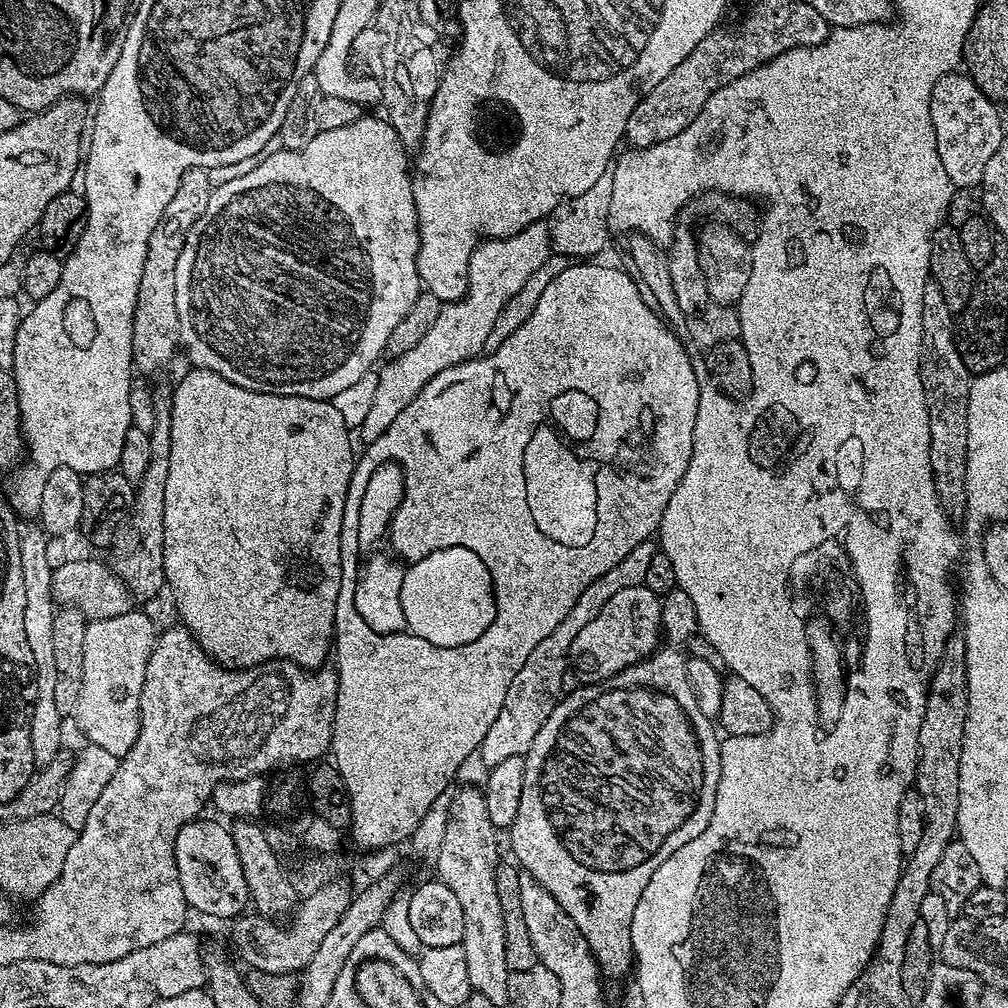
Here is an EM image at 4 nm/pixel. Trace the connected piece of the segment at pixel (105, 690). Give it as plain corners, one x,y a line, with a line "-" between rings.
133,610
88,624
83,651
82,688
74,713
88,744
102,746
110,754
122,757
138,738
140,695
146,676
146,663
156,645
158,627
144,612

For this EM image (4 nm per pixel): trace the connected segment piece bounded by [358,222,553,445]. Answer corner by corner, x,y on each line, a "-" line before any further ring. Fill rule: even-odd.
537,222
522,228
513,236
499,238
484,238
473,247
470,254
470,266
466,277
466,291
462,300
453,300
441,307
438,319
426,338
418,342
418,346
406,350
406,354
393,356
384,369
378,372
378,390
374,393
374,403
369,410
366,422
358,429
358,436
364,439
365,445
372,444
414,402
416,395
442,370
460,364
463,360
473,359
483,349
486,334
494,327
498,316
503,314
503,308
514,294
518,294
530,274
546,262
549,253
553,251
551,234
547,223

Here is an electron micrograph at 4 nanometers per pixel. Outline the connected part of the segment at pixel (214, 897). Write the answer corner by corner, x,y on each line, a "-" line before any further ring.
192,820
176,835
174,854
178,866
178,878
182,882
182,894
189,909
205,912
208,918
230,918
236,915
245,892
242,864
234,846
234,838
227,827
212,820

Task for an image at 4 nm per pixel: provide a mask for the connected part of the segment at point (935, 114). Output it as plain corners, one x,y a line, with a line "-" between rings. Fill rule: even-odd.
963,71
948,72
930,94
930,122
934,126
934,138
938,142
938,158
942,158
942,170
950,174
950,182
957,189
979,185
986,170
986,162
994,158
994,150
1002,142
1006,128
1000,121
997,105

